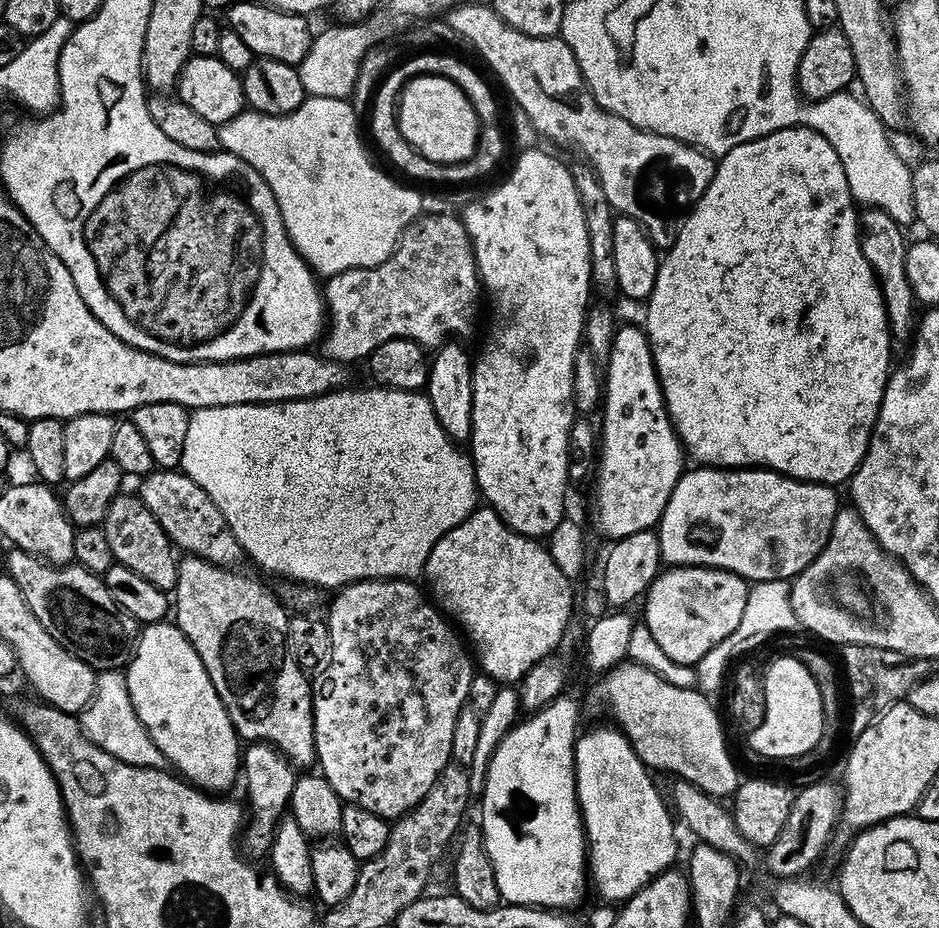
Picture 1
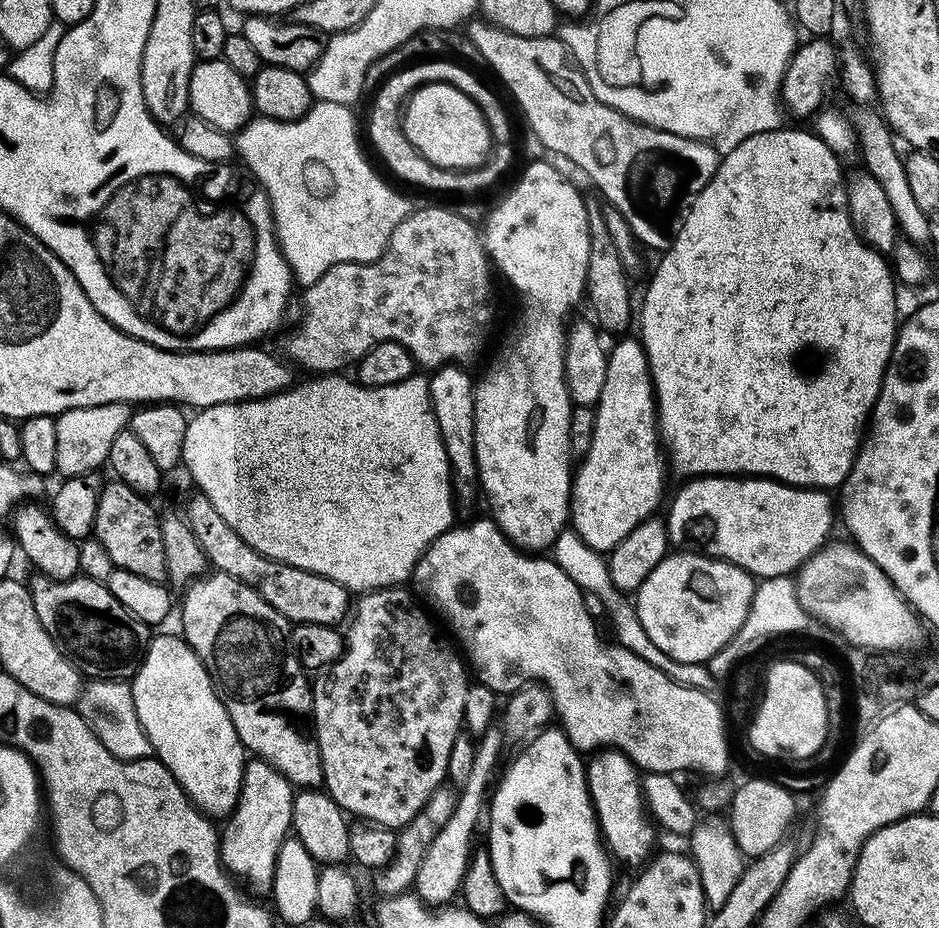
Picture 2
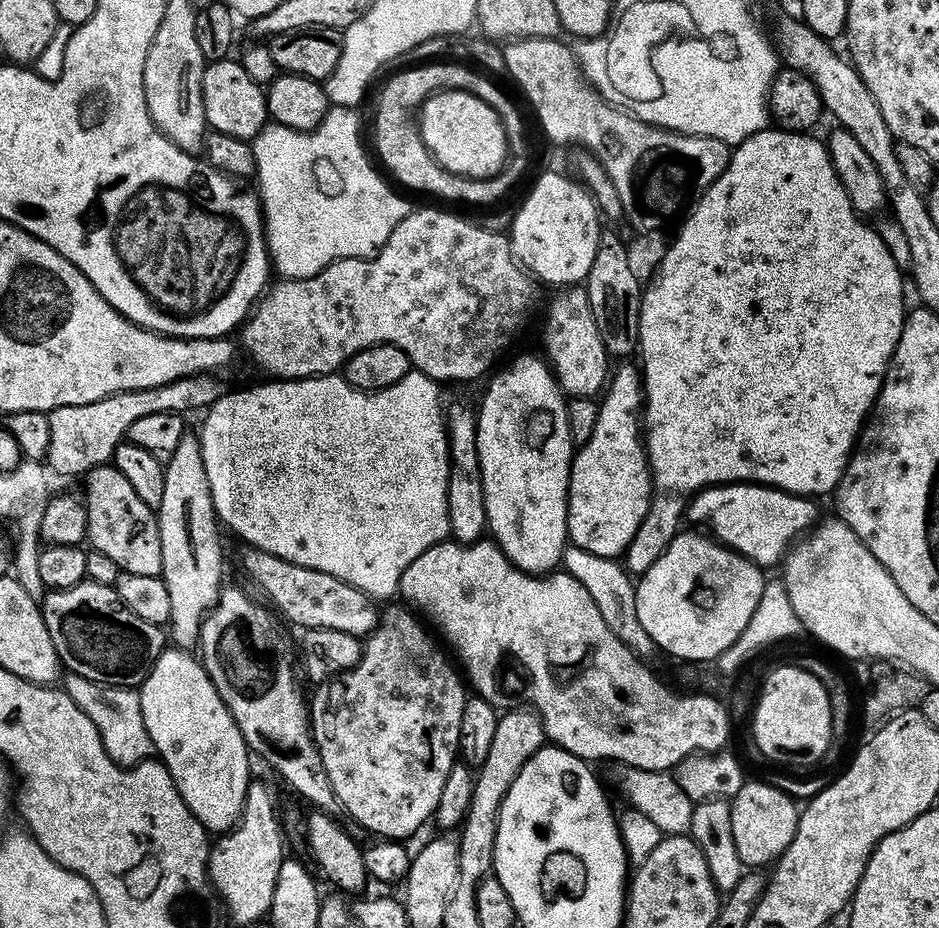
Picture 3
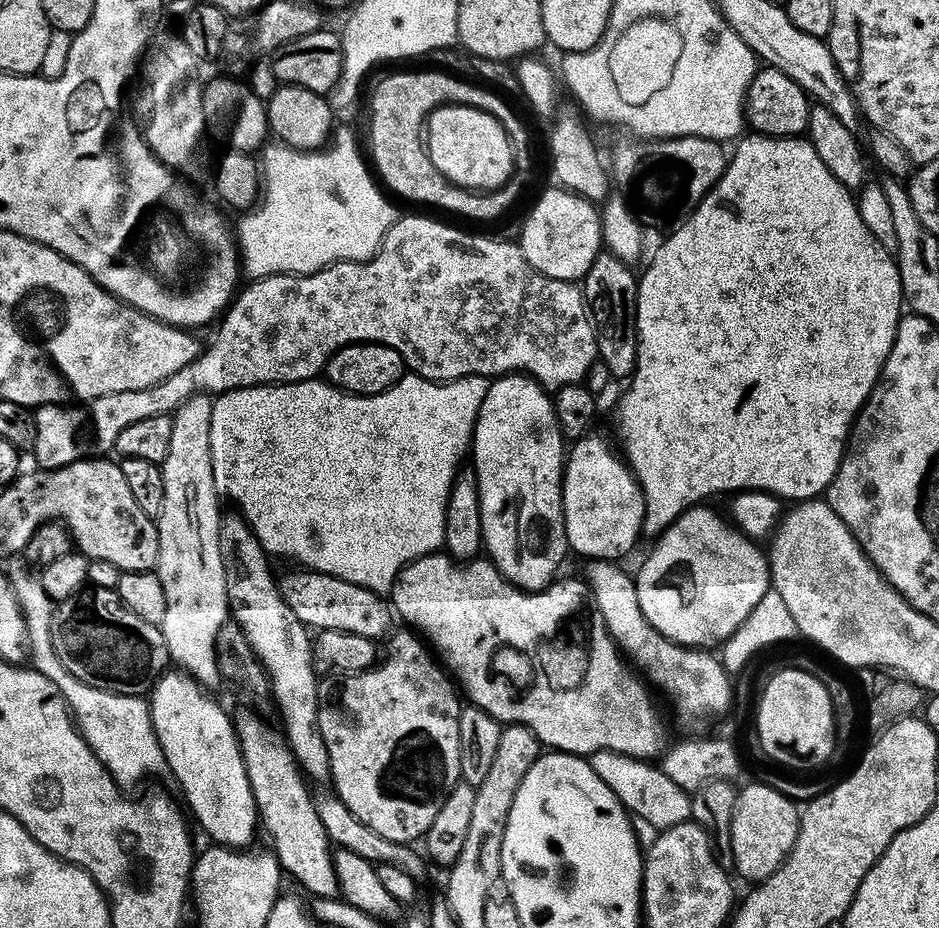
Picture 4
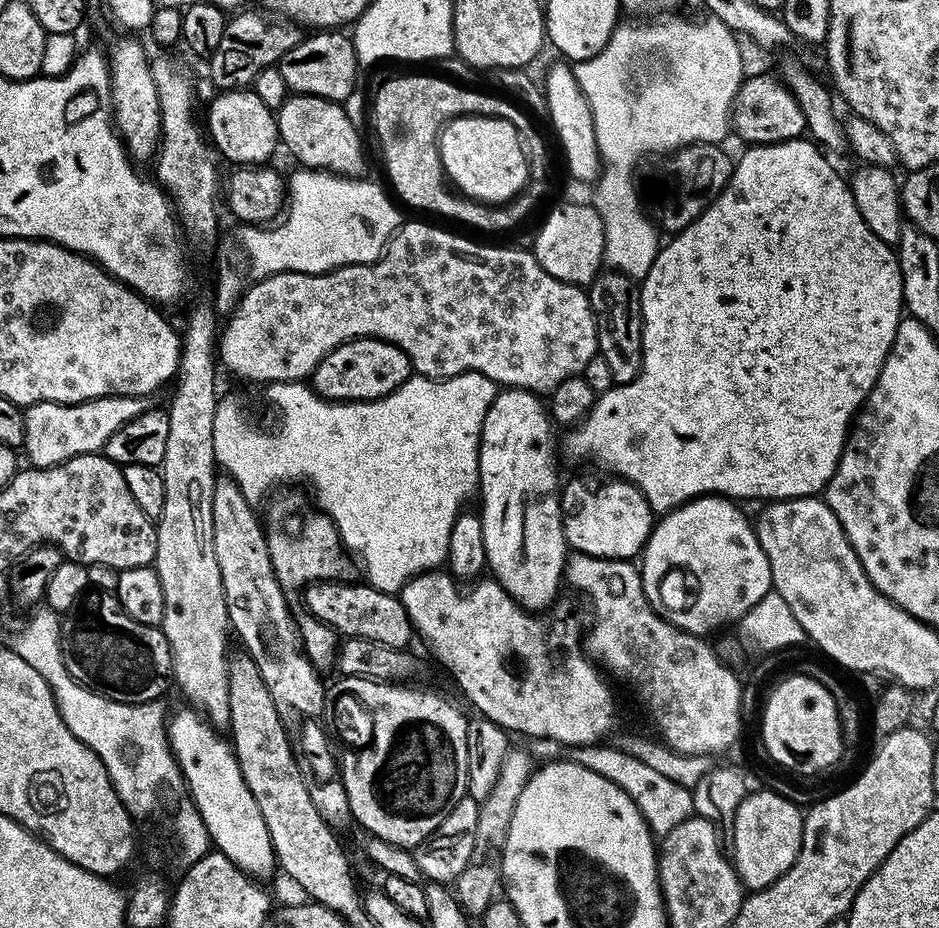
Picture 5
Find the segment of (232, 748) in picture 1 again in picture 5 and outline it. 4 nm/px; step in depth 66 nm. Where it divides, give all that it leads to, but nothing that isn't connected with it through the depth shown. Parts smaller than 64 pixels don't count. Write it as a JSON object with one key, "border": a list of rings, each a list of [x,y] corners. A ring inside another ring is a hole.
{"border":[[[184,706],[173,716],[171,713],[166,727],[168,745],[176,756],[180,772],[188,784],[188,794],[196,803],[215,851],[230,858],[236,868],[253,878],[270,875],[272,868],[274,872],[277,867],[270,830],[266,830],[262,810],[258,810],[258,802],[254,802],[254,794],[250,794],[250,786],[246,786],[246,778],[242,778],[231,743],[225,737],[223,740],[220,737],[223,735],[191,706]]]}

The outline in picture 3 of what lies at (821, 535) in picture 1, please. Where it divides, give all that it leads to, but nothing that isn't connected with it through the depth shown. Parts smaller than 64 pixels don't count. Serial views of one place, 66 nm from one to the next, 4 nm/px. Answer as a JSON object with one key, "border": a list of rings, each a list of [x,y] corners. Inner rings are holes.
{"border":[[[718,484],[692,497],[686,516],[696,523],[693,525],[709,524],[711,535],[719,543],[768,570],[771,564],[779,565],[789,548],[813,527],[818,515],[812,504],[815,503],[807,496],[796,496],[766,484]]]}

